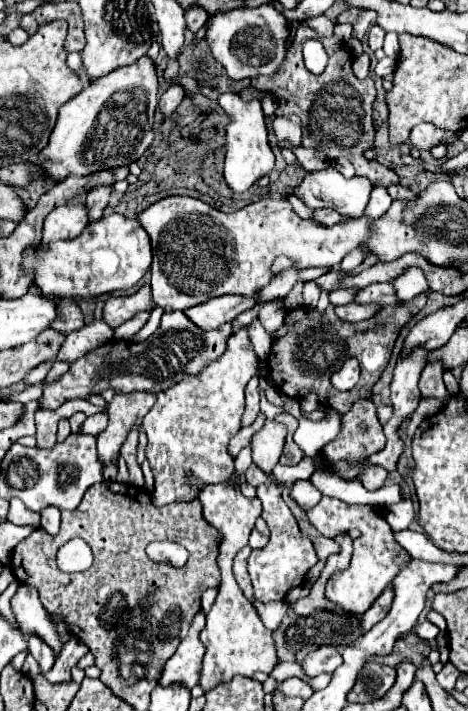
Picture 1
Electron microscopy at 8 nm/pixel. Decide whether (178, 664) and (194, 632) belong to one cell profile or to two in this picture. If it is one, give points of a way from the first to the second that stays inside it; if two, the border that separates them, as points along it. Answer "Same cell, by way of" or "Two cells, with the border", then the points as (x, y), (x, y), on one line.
Same cell, by way of (192, 650)

